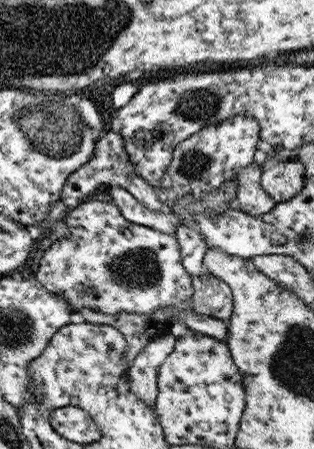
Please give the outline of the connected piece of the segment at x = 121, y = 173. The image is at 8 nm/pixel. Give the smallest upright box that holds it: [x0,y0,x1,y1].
[61,130,163,212]

